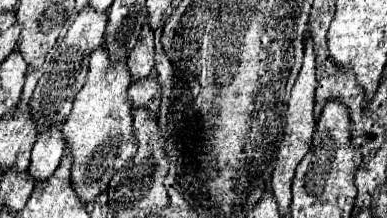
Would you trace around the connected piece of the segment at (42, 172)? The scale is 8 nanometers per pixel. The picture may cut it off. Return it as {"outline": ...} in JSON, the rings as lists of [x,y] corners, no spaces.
{"outline":[[[61,127],[47,129],[47,133],[41,133],[37,137],[37,143],[31,151],[31,163],[27,167],[27,173],[35,183],[47,181],[51,173],[61,163],[61,157],[65,153],[65,143],[61,137]]]}

